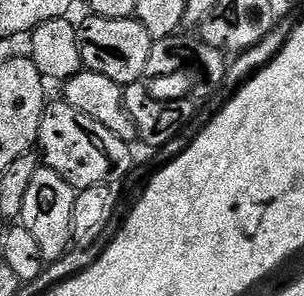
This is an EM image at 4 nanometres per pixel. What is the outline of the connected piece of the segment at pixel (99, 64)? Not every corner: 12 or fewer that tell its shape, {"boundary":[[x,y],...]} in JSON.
{"boundary":[[88,16],[83,69],[121,88],[144,78],[154,40],[135,17]]}

